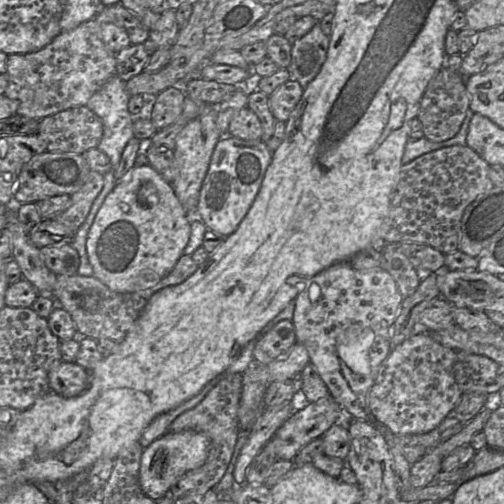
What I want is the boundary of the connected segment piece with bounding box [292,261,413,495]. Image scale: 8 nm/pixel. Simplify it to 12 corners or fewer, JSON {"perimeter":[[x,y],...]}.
{"perimeter":[[349,261],[304,282],[296,340],[351,419],[374,426],[401,495],[411,465],[370,411],[404,298]]}

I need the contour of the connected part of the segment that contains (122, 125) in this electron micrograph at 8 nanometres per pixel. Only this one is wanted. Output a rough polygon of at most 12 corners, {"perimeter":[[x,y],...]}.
{"perimeter":[[116,74],[86,104],[102,121],[96,148],[113,169],[134,137],[126,82]]}

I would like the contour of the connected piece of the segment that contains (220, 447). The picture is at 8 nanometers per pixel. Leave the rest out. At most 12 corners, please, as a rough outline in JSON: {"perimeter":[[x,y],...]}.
{"perimeter":[[229,374],[168,432],[210,439],[205,463],[169,492],[204,494],[224,476],[240,432],[242,374]]}

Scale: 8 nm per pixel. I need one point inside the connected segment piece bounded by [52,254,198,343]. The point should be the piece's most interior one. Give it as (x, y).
(98, 312)

